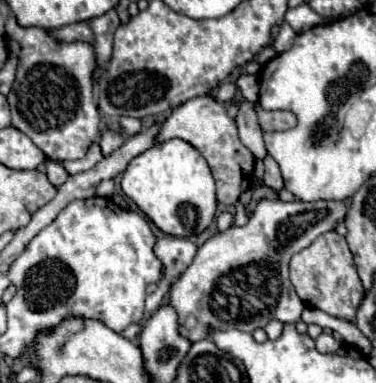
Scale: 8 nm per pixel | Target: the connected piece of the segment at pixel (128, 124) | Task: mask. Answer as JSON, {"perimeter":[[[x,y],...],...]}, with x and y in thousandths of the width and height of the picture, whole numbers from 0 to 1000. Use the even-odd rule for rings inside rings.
{"perimeter":[[[322,303],[316,313],[316,329],[322,329],[322,339],[338,350],[338,355],[354,355],[354,350],[364,350],[370,339],[375,339],[375,319],[364,313],[364,308],[343,308],[343,303]]]}

